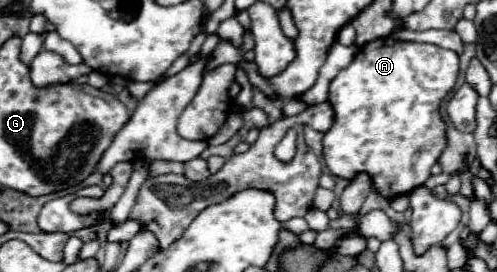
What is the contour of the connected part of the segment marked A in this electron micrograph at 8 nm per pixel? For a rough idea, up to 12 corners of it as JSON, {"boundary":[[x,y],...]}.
{"boundary":[[383,37],[329,87],[329,171],[431,175],[457,53]]}

